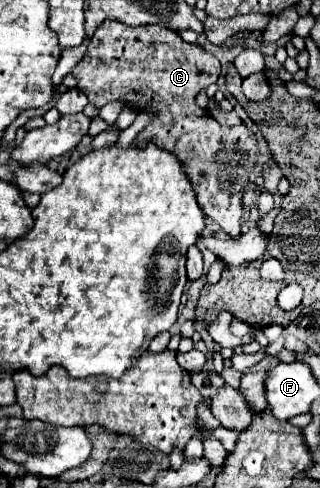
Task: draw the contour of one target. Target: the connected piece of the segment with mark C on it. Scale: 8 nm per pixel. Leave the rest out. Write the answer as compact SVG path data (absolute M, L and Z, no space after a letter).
M105 20L91 38L91 50L83 56L83 62L75 66L73 76L77 80L77 88L87 94L89 102L101 108L111 100L125 100L129 106L135 108L153 108L157 114L155 118L141 130L137 136L137 144L145 144L153 140L157 146L173 152L181 162L191 178L191 184L197 192L197 202L203 212L215 220L229 236L241 234L241 216L243 216L243 188L249 184L249 174L259 164L259 148L253 130L243 122L233 128L221 128L217 120L207 114L207 110L199 108L195 96L209 85L215 83L221 73L219 60L205 52L201 46L187 44L181 40L179 34L173 30L163 30L163 26L137 26L131 28L123 22Z

